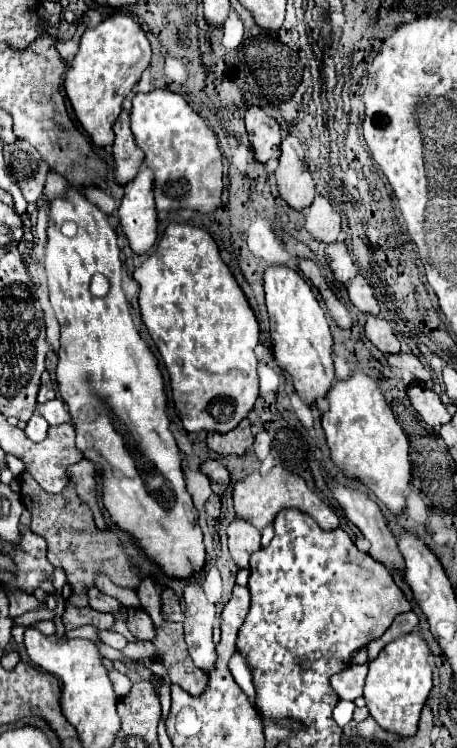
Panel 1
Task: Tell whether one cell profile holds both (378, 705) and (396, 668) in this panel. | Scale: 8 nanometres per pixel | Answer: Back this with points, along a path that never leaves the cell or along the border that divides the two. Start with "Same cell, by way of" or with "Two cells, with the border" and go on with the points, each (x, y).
Same cell, by way of (386, 686)

